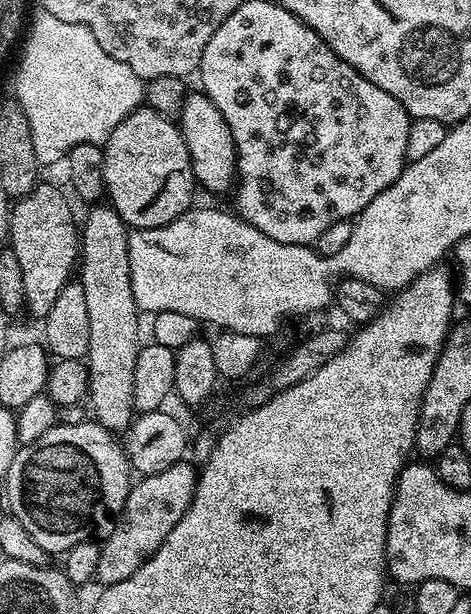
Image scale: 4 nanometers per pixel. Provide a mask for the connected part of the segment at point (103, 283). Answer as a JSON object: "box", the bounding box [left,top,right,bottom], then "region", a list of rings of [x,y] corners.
{"box":[79,205,139,433],"region":[[[95,205],[88,211],[89,216],[85,223],[83,219],[79,227],[79,281],[83,285],[83,298],[87,300],[89,330],[87,407],[100,427],[106,427],[114,433],[125,433],[135,418],[135,357],[139,346],[139,308],[131,293],[126,257],[130,228],[126,227],[119,213],[115,213],[111,206]]]}

